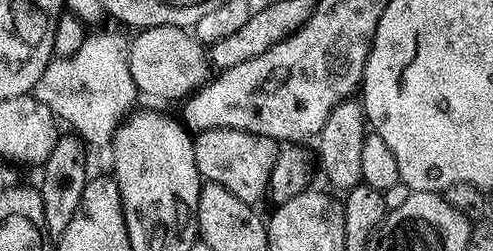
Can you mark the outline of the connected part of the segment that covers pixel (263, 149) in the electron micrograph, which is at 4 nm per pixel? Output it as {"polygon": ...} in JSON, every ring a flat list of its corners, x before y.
{"polygon":[[225,127,201,131,194,139,194,161,201,176,207,182,221,183,230,189,230,193,234,193,234,197,253,205,259,204,259,199,268,195,277,150,277,140,249,131,231,131]]}

